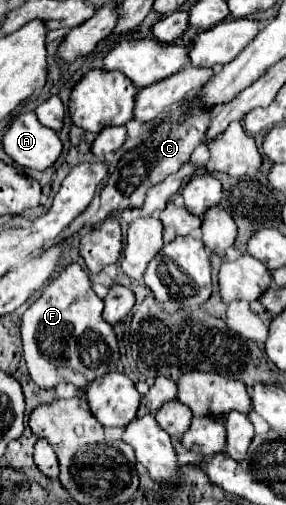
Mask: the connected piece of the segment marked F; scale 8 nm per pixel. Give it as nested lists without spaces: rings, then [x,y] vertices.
[[[70,262],[50,284],[42,290],[40,298],[30,304],[30,308],[22,316],[22,342],[24,342],[24,360],[28,364],[28,372],[40,388],[54,388],[60,380],[72,382],[78,390],[84,388],[90,380],[106,374],[112,364],[118,362],[118,344],[116,334],[110,324],[102,320],[102,300],[90,288],[88,274],[82,270],[78,262]]]

